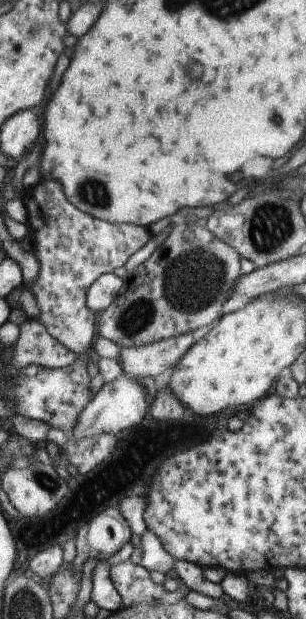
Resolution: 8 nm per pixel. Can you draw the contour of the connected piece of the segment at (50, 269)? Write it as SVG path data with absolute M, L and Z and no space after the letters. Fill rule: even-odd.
M41 178L40 182L27 191L25 198L21 200L27 211L26 236L31 239L31 251L40 267L36 285L32 289L27 288L34 295L36 305L41 311L36 321L40 322L56 341L73 351L77 357L82 357L89 351L96 336L95 314L83 309L88 287L101 274L113 273L114 269L124 266L129 257L142 248L152 235L148 228L126 223L108 223L74 209L62 195L62 188L56 180Z

